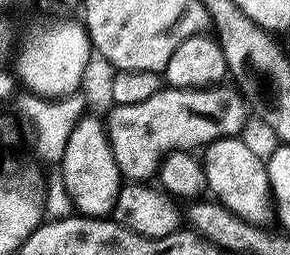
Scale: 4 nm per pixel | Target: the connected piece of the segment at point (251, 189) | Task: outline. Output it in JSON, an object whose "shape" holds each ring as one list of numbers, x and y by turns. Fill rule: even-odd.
{"shape":[[240,137,216,139,203,148,202,162,208,178,208,191,216,194,213,196,223,203,232,214,242,217,247,223,264,225,267,224,267,219,274,215,274,198,268,185,268,169,265,160,259,159,242,140,243,138]]}

